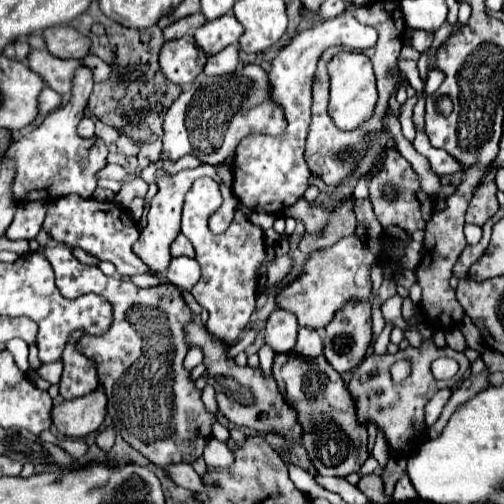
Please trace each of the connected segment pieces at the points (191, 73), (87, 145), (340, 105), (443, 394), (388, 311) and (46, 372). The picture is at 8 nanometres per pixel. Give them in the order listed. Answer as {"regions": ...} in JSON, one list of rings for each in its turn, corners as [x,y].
{"regions":[[[[194,37],[166,41],[160,51],[160,69],[176,85],[192,83],[206,65],[206,53],[194,43]]],[[[78,69],[78,77],[74,77],[74,89],[72,99],[64,105],[54,109],[44,117],[40,127],[34,131],[22,135],[20,139],[12,141],[12,145],[6,151],[6,159],[12,159],[16,163],[16,175],[12,181],[12,195],[16,203],[20,201],[56,201],[70,193],[76,193],[80,197],[90,199],[98,177],[96,173],[106,167],[108,149],[100,137],[80,137],[76,127],[84,115],[86,101],[92,93],[92,77],[90,69]]],[[[342,51],[330,59],[328,63],[328,75],[330,75],[328,115],[332,117],[338,129],[354,131],[356,127],[360,127],[372,117],[374,105],[378,99],[376,79],[372,68],[370,59],[360,51]]],[[[440,389],[430,401],[428,401],[428,405],[426,405],[426,427],[430,427],[432,423],[436,423],[436,419],[440,417],[440,411],[442,411],[442,407],[446,405],[446,401],[450,399],[450,395],[452,395],[452,391],[450,389]]],[[[394,295],[394,297],[390,297],[390,299],[386,299],[382,303],[382,313],[384,313],[387,322],[392,322],[395,327],[402,325],[400,329],[405,331],[408,323],[400,315],[400,305],[402,305],[402,297],[400,295]]],[[[54,361],[54,363],[44,363],[40,369],[36,369],[38,377],[46,379],[48,383],[58,383],[60,375],[62,375],[62,361]]]]}

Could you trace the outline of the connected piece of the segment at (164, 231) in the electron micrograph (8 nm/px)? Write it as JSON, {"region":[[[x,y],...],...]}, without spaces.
{"region":[[[152,199],[148,223],[134,243],[134,253],[148,265],[149,272],[165,275],[170,265],[170,245],[180,233],[184,199]]]}

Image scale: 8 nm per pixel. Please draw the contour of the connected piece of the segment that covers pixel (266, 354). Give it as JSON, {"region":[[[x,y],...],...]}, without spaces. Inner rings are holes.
{"region":[[[264,345],[258,355],[260,355],[260,369],[262,369],[264,377],[270,377],[270,369],[272,369],[272,363],[274,363],[274,351],[268,345]]]}

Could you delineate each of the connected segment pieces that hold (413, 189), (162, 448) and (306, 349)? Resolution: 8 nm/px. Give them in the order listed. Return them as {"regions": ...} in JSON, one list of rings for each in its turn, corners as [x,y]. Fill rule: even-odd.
{"regions":[[[[388,149],[388,157],[382,163],[382,171],[370,181],[370,201],[374,205],[374,213],[376,213],[382,229],[384,229],[384,233],[388,237],[400,241],[400,243],[410,241],[412,231],[424,229],[426,223],[430,221],[432,213],[434,213],[434,207],[432,207],[434,201],[426,193],[422,193],[418,177],[412,171],[410,163],[398,151],[392,151],[392,149]],[[386,185],[392,185],[392,189],[396,193],[396,199],[388,199],[384,195]]],[[[68,245],[38,247],[38,251],[54,267],[56,285],[64,299],[76,301],[84,293],[98,293],[114,305],[114,325],[110,327],[110,333],[106,333],[106,337],[80,337],[76,341],[76,349],[86,355],[98,371],[100,385],[108,397],[106,411],[112,419],[114,429],[118,429],[118,433],[130,447],[138,449],[146,459],[150,459],[162,469],[170,463],[190,463],[200,457],[206,441],[212,439],[210,427],[216,419],[204,409],[200,391],[190,381],[190,373],[182,367],[182,361],[188,351],[184,343],[184,323],[188,323],[192,315],[182,299],[180,289],[168,285],[142,289],[124,277],[106,277],[98,267],[78,263]]],[[[300,327],[298,329],[298,343],[296,343],[296,347],[294,347],[292,353],[298,355],[298,357],[314,359],[314,357],[320,357],[322,351],[324,351],[324,345],[322,345],[322,339],[320,339],[318,331]]]]}

